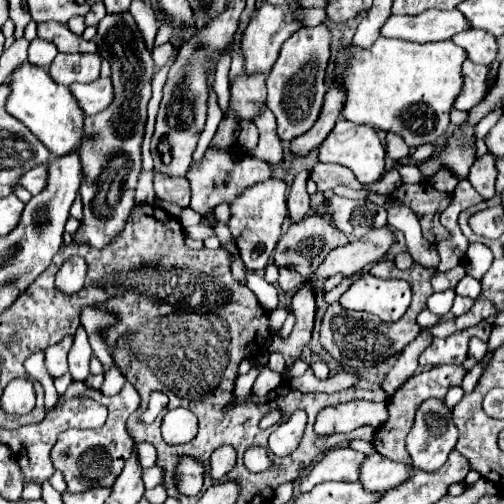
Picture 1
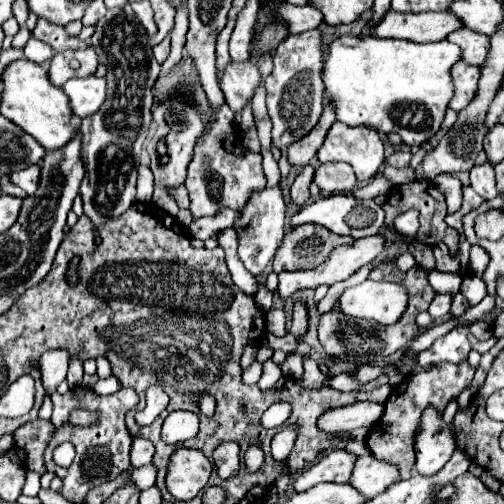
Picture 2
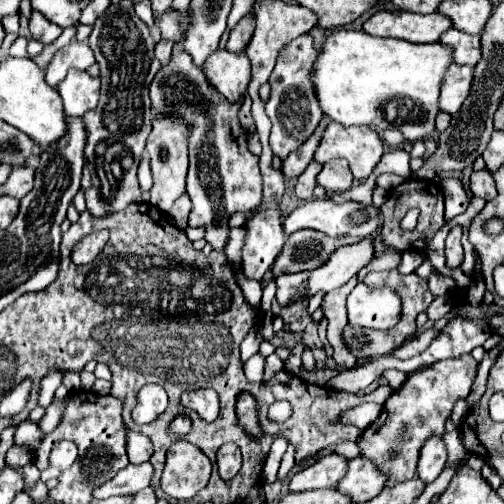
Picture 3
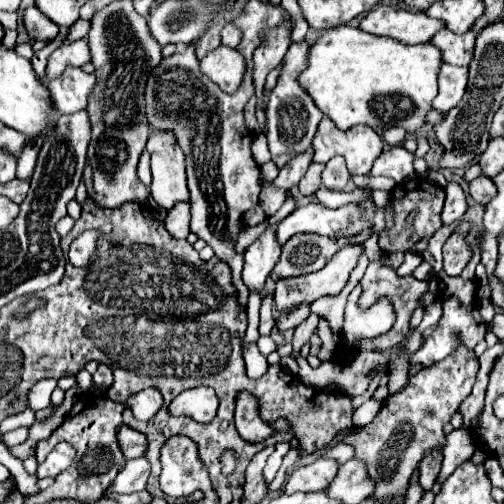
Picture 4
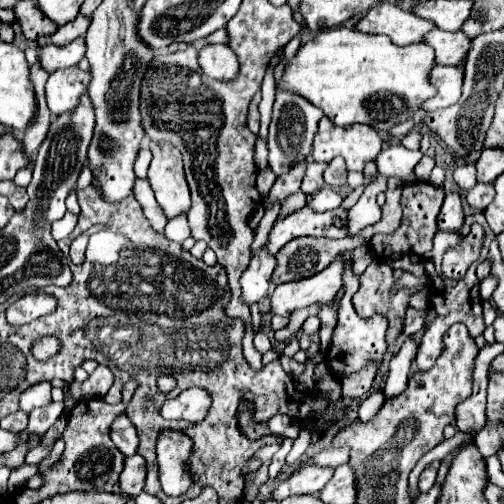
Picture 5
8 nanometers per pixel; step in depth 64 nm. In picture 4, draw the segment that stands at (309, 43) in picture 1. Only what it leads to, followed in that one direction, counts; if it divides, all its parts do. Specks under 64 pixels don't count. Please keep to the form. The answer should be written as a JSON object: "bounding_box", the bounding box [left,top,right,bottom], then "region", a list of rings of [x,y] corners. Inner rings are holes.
{"bounding_box":[268,40,324,168],"region":[[[302,40],[298,44],[292,44],[290,50],[284,56],[284,70],[280,74],[280,80],[276,84],[276,88],[270,94],[270,104],[268,104],[268,146],[270,146],[270,154],[272,154],[272,162],[278,168],[284,168],[284,164],[296,156],[306,152],[312,146],[312,138],[316,134],[318,122],[324,118],[324,114],[316,108],[314,100],[300,88],[300,84],[296,82],[296,76],[306,68],[306,58],[308,58],[308,44]]]}

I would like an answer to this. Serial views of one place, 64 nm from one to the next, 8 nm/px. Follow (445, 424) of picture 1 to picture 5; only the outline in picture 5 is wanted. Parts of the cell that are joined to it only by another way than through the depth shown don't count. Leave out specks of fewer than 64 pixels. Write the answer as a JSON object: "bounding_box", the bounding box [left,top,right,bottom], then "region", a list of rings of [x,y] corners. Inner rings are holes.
{"bounding_box":[418,462,440,492],"region":[[[434,462],[434,464],[430,464],[428,468],[424,468],[424,472],[420,474],[420,480],[418,480],[418,488],[420,488],[420,492],[428,492],[428,490],[434,486],[438,466],[440,466],[440,464]]]}

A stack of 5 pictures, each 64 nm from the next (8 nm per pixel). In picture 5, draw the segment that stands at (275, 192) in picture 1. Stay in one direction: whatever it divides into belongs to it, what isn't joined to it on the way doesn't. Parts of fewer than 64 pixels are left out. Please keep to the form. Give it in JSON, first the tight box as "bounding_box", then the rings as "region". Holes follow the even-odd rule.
{"bounding_box":[240,248,276,306],"region":[[[264,248],[256,256],[252,256],[248,270],[240,278],[242,300],[248,306],[252,306],[254,302],[260,302],[260,298],[266,296],[274,268],[276,268],[276,258],[264,252]]]}

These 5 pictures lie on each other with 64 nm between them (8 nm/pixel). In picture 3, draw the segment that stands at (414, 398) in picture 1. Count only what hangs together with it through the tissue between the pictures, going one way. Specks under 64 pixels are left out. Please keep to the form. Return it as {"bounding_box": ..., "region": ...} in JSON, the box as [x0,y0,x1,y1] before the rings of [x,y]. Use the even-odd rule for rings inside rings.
{"bounding_box":[356,354,478,488],"region":[[[470,354],[452,360],[440,360],[420,372],[410,374],[408,380],[384,402],[380,416],[362,432],[356,444],[360,444],[360,456],[372,460],[372,464],[388,476],[386,488],[416,474],[420,448],[430,436],[444,434],[444,424],[454,404],[470,394],[476,370],[478,362]]]}

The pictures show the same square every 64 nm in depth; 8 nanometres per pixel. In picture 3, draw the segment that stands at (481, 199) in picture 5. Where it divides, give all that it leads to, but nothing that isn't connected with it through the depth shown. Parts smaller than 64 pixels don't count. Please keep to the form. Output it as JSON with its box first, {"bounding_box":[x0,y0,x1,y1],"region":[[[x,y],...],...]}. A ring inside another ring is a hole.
{"bounding_box":[470,170,496,200],"region":[[[480,170],[480,172],[472,172],[472,178],[470,178],[470,190],[476,198],[482,198],[482,200],[492,200],[496,196],[496,184],[494,184],[494,178],[488,170]]]}

